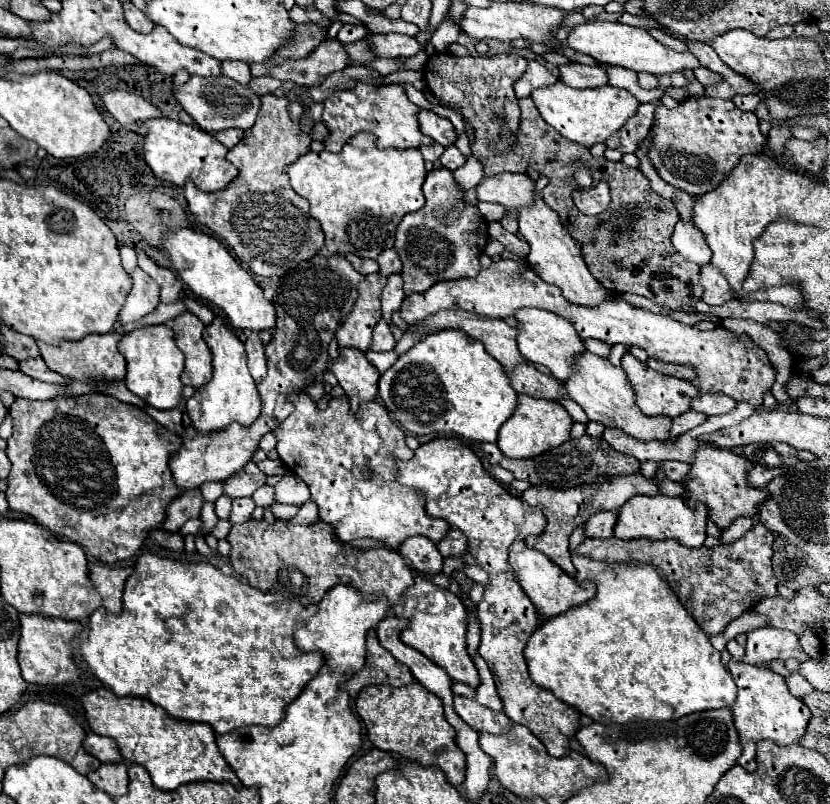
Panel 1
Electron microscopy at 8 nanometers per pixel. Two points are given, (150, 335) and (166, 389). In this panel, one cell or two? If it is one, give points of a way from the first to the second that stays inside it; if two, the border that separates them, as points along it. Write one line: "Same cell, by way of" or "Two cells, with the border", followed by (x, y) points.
Same cell, by way of (163, 362)

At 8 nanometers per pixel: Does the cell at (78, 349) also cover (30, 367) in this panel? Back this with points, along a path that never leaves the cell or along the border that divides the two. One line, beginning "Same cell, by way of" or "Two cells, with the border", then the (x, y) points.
Two cells, with the border (40, 357), (45, 360), (51, 370), (70, 378), (70, 381)

